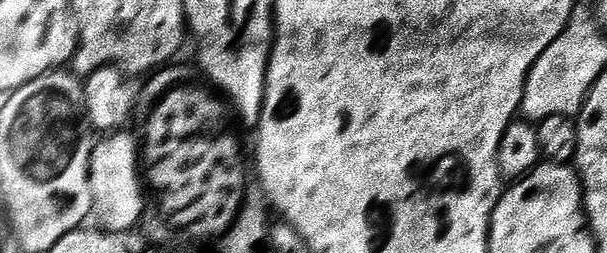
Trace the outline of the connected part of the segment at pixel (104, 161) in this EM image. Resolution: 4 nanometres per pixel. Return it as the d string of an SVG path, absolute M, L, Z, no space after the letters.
M113 131L96 142L93 146L93 154L89 160L89 178L91 179L91 195L93 196L93 213L98 217L100 228L104 232L114 235L126 235L133 228L141 225L141 217L145 213L147 204L146 194L141 194L143 189L143 173L137 170L139 165L139 141L129 134L129 131Z

